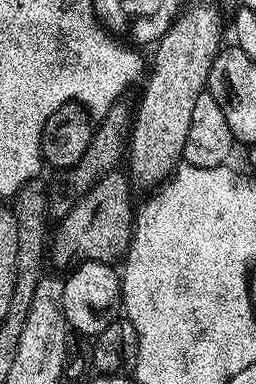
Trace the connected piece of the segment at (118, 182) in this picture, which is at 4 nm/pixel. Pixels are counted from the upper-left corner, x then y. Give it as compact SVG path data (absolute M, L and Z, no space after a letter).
M114 171L103 175L90 189L84 190L74 200L73 204L65 210L64 217L60 218L57 234L51 237L51 261L54 261L59 268L68 270L70 267L76 267L84 261L103 261L113 263L124 258L129 252L129 243L133 240L135 230L135 207L133 211L133 193L129 190L131 181L124 172Z

